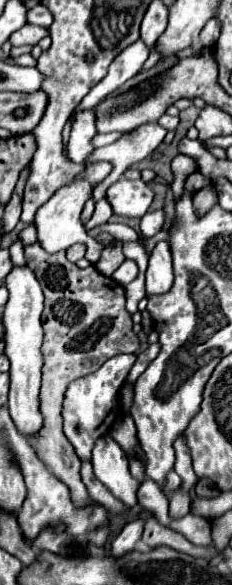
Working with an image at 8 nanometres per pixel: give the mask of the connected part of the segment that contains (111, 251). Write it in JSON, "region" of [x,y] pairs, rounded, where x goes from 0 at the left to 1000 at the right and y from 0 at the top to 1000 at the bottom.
{"region":[[[491,410],[483,417],[466,417],[440,431],[440,441],[431,448],[414,451],[414,462],[440,468],[440,472],[483,472],[491,462],[534,448],[534,434],[526,434],[526,414],[517,410]]]}

